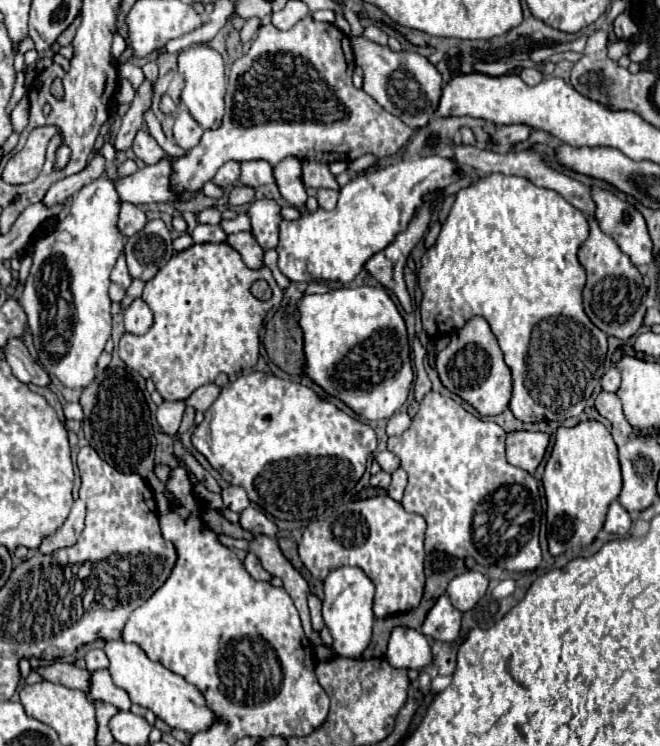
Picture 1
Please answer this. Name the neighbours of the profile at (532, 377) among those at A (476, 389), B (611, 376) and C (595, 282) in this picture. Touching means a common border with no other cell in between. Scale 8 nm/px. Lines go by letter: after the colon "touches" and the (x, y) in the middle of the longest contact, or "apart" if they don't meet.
A: touches (499, 349)
B: touches (600, 379)
C: touches (585, 282)

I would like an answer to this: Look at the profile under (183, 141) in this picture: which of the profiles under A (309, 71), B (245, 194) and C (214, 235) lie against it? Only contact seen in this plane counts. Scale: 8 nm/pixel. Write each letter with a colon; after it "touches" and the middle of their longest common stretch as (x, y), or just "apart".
A: touches (198, 142)
B: apart
C: apart

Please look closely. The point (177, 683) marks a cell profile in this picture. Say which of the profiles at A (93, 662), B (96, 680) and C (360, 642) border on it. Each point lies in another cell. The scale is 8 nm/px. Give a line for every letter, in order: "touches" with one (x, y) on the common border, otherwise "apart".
A: touches (107, 657)
B: touches (119, 687)
C: apart

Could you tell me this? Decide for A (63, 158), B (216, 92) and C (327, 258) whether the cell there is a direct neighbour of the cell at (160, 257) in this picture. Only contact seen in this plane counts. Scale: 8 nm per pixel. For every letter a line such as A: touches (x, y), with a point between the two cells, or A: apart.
A: apart
B: apart
C: apart

